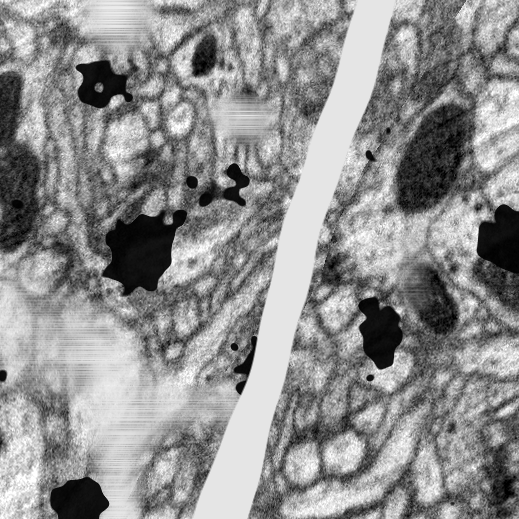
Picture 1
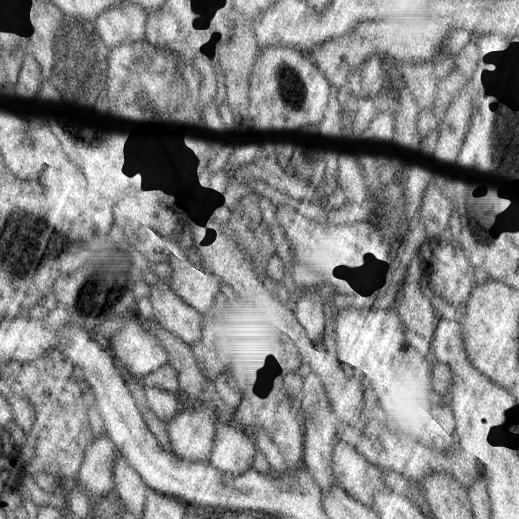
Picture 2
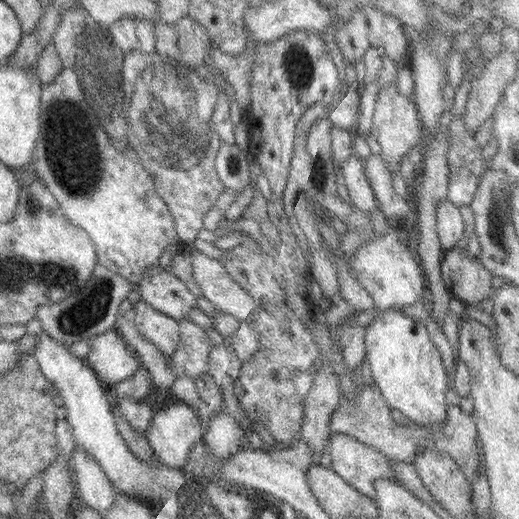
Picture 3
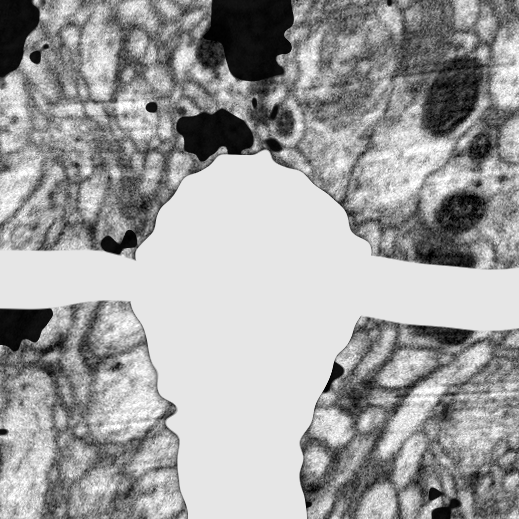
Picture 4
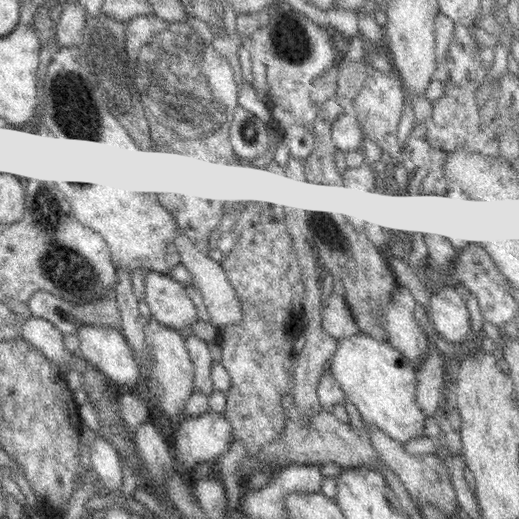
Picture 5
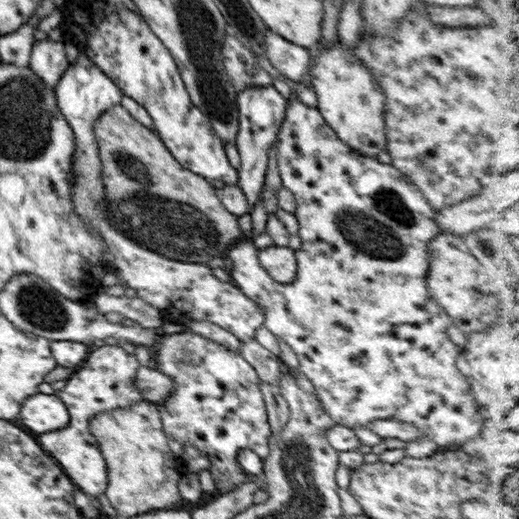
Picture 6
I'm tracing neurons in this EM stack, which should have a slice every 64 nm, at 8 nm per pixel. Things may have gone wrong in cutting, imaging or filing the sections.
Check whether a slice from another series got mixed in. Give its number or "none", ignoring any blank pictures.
6

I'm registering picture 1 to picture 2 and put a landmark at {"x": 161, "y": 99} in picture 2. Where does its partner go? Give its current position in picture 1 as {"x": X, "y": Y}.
{"x": 327, "y": 67}

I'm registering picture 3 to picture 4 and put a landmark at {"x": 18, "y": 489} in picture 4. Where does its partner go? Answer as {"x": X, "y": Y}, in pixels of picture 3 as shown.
{"x": 513, "y": 460}

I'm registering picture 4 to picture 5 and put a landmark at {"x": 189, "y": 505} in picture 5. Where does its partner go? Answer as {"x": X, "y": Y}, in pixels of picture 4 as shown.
{"x": 340, "y": 473}

